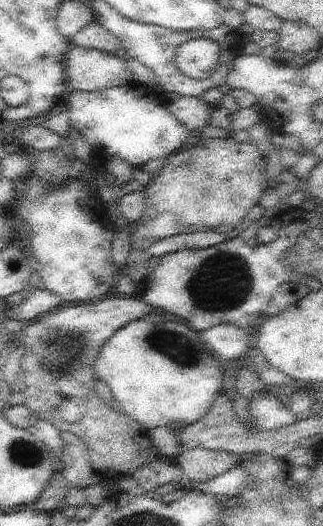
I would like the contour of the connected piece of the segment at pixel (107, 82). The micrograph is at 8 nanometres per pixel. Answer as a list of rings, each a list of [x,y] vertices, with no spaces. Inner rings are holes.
[[[72,45],[69,49],[65,73],[70,90],[82,92],[103,91],[134,84],[136,80],[123,60],[111,53],[78,45]]]

